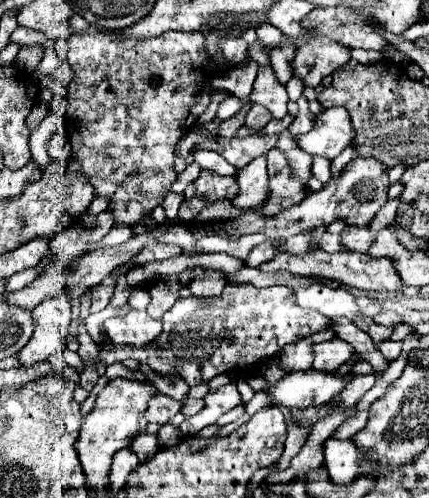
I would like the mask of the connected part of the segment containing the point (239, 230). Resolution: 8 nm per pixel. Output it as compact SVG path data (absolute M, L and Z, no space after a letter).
M354 158L350 160L338 176L332 176L330 182L320 192L310 192L302 204L292 206L278 216L260 216L256 212L244 212L242 216L226 222L214 222L214 230L226 230L236 236L244 234L266 234L272 240L288 240L308 228L324 226L334 220L344 220L346 224L366 226L372 222L374 214L388 202L388 168L386 164L378 162L378 158Z

